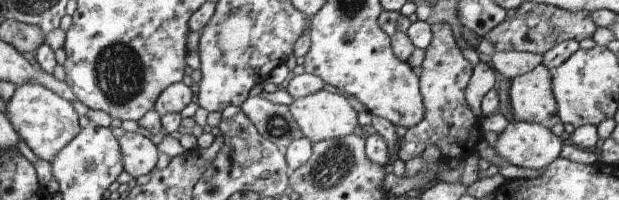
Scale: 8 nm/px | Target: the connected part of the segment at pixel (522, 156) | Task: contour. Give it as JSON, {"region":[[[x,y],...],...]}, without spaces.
{"region":[[[513,120],[498,135],[493,145],[497,155],[525,169],[547,168],[560,158],[564,146],[562,137],[556,137],[547,127],[534,122]]]}

